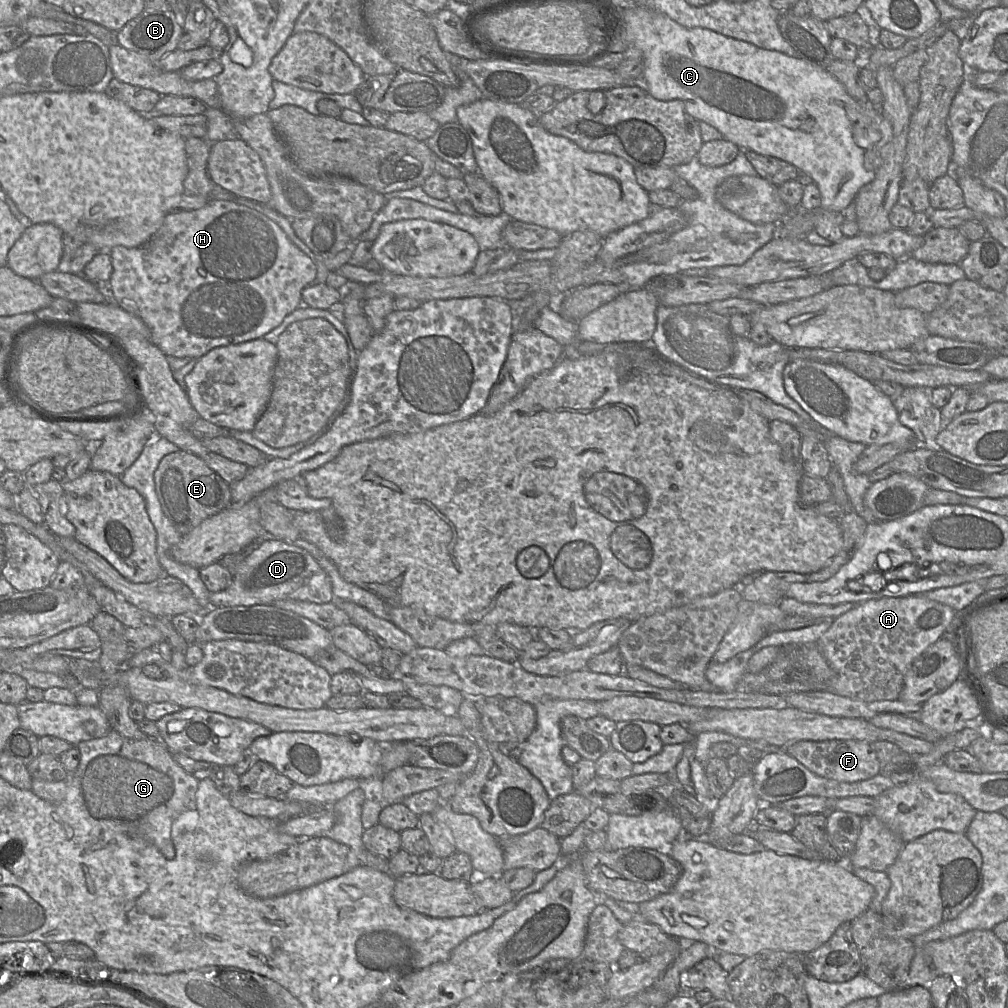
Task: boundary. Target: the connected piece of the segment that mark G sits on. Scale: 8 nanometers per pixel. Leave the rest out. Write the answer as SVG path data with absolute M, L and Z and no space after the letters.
M116 754L93 759L82 777L82 788L94 818L136 821L169 800L174 792L174 783L165 773Z

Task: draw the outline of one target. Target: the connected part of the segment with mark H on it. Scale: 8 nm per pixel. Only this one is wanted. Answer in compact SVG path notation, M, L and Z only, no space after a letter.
M210 198L208 203L198 209L198 210L176 210L176 211L171 211L170 213L167 214L165 217L162 225L160 228L157 230L157 232L143 245L139 247L134 247L134 248L129 248L125 246L115 246L109 251L109 255L112 260L112 265L113 265L113 271L111 274L111 277L107 283L107 289L109 290L109 296L110 300L120 306L122 309L140 317L144 323L148 326L151 332L151 337L150 341L155 344L166 356L172 356L172 357L177 357L177 358L191 358L191 359L199 359L206 353L208 353L210 350L214 348L218 348L221 346L229 346L229 345L234 345L234 344L240 344L246 341L254 340L254 339L263 339L263 337L279 326L284 318L289 315L291 312L293 312L295 309L297 309L300 304L301 304L301 292L303 291L304 288L309 286L310 284L313 283L313 281L316 278L317 274L317 269L316 269L316 264L313 260L311 260L304 252L302 252L286 235L286 233L282 230L282 228L274 222L272 219L264 215L263 213L250 208L246 205L242 205L239 203L236 203L231 200L222 200L222 199L213 199Z

